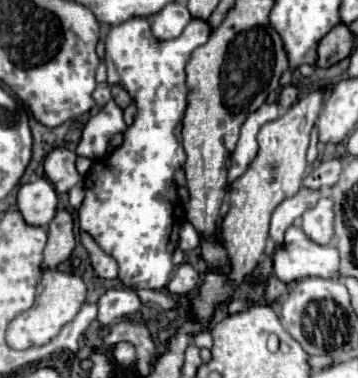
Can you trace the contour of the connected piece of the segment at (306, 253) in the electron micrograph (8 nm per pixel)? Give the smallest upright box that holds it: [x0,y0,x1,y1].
[272,226,338,282]

